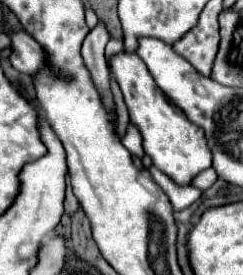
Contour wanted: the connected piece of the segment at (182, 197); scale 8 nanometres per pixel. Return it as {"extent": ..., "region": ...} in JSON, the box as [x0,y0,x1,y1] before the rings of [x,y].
{"extent":[150,167,202,211],"region":[[[152,167],[150,173],[152,173],[154,181],[156,181],[156,183],[164,189],[164,193],[168,195],[174,211],[182,211],[182,209],[190,207],[190,205],[192,205],[194,201],[198,201],[200,195],[202,195],[202,191],[196,189],[196,187],[190,187],[190,185],[180,187],[180,185],[176,185],[166,173],[162,173],[162,171],[156,169],[156,167]]]}

